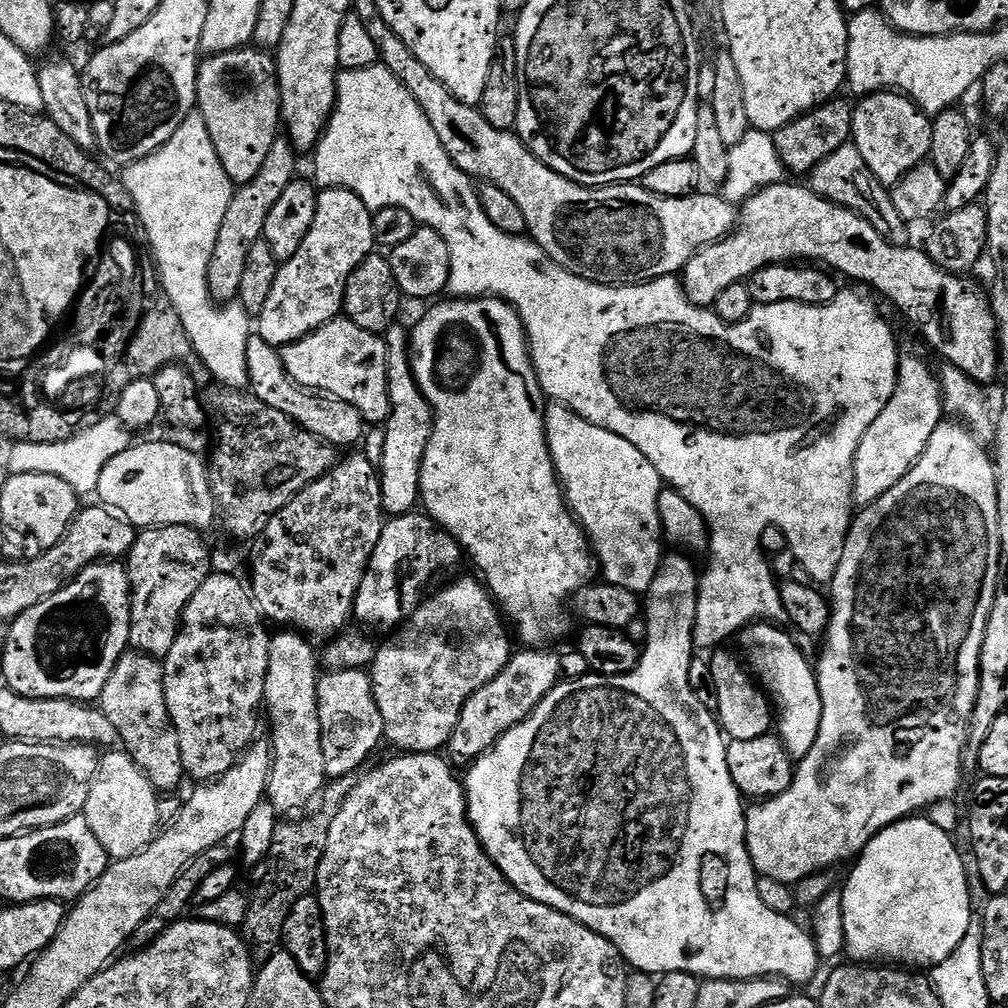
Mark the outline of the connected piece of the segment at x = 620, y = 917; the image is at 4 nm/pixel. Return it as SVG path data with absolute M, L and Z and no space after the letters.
M684 554L676 555L680 556L665 555L664 561L660 564L658 574L654 578L654 582L646 589L648 637L642 644L640 661L636 664L636 669L633 672L629 672L627 676L598 676L589 674L583 676L581 680L564 680L557 684L555 688L552 688L550 694L546 694L546 698L542 698L540 705L522 723L514 726L505 736L502 736L490 752L486 752L484 755L479 756L477 760L471 761L469 768L472 769L469 770L468 777L465 775L462 780L464 795L468 798L468 821L472 823L472 828L480 840L480 845L484 847L490 859L500 867L502 874L519 892L526 894L534 902L542 902L546 906L550 906L578 922L582 922L582 926L586 926L590 930L605 936L620 951L621 956L637 973L659 978L666 972L692 972L695 976L709 980L753 980L759 976L771 976L786 980L792 986L808 984L815 978L816 971L822 967L821 958L816 952L816 941L812 939L807 927L799 928L795 924L795 919L792 916L774 914L774 910L762 906L762 898L758 898L758 886L756 885L758 873L756 867L752 864L752 859L748 853L748 843L746 842L746 804L740 795L738 786L734 786L734 778L730 778L730 766L728 765L729 741L726 739L720 727L720 721L714 715L713 709L702 706L702 702L698 702L694 690L690 690L690 666L694 659L694 637L696 634L696 598L700 591L700 581L698 579L698 568L696 572L695 566L688 561L691 559Z

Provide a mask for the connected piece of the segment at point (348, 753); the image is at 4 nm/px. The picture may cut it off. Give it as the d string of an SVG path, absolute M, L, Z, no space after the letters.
M355 668L340 672L328 672L320 676L318 686L318 718L322 734L322 758L324 759L325 777L351 776L372 756L372 751L384 740L382 714L374 702L372 677L367 671Z

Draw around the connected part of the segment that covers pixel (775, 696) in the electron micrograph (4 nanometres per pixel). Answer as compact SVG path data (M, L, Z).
M753 622L743 629L739 640L744 647L747 667L774 705L779 738L792 755L793 761L799 762L806 758L806 754L810 754L810 746L814 746L818 738L824 707L815 667L795 644L793 637L789 634L787 636L783 630L783 627L772 622Z

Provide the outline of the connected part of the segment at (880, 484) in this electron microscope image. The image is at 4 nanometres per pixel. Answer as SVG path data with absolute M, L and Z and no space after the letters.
M920 356L899 357L896 365L896 389L886 402L886 410L860 439L852 463L852 498L857 505L873 504L886 490L898 486L904 475L920 461L934 430L945 415L937 373Z

